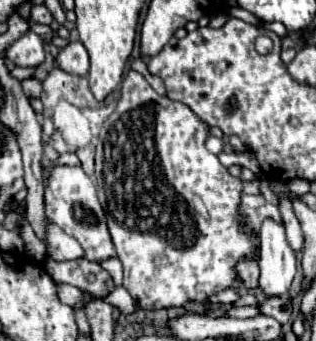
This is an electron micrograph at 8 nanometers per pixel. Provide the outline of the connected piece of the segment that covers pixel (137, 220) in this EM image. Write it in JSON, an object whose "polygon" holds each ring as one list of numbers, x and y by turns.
{"polygon":[[129,70,121,86,117,108,99,134,103,154,97,156,95,178,97,196,107,214,117,258,123,264,123,286,137,298,143,310,171,306,185,306,191,312,205,310,209,296,235,282,233,264,253,252,251,240,241,232,241,180,231,176,217,156,205,148,207,136,207,124,203,124,191,108,183,102,159,96,139,72]]}

